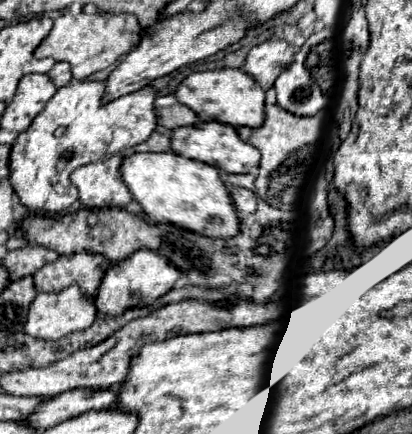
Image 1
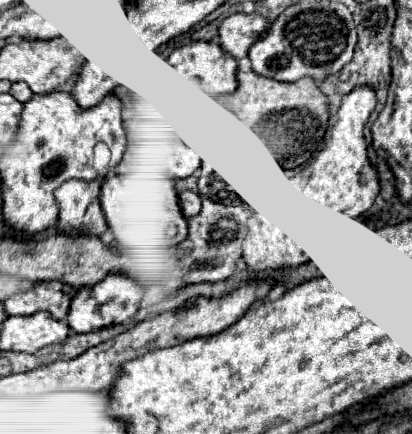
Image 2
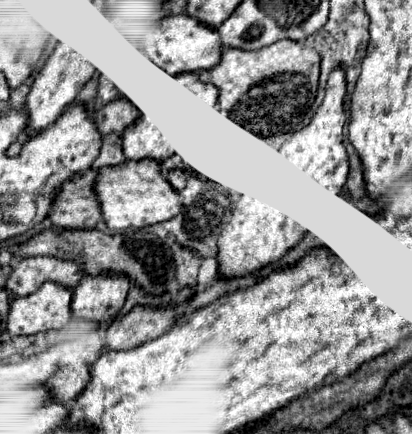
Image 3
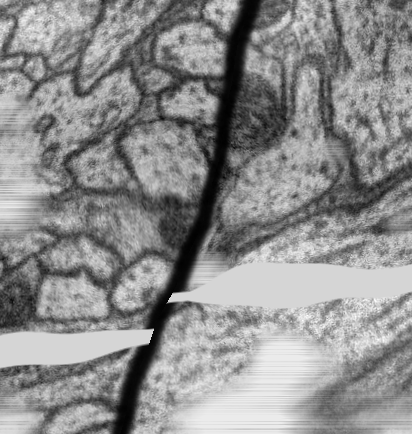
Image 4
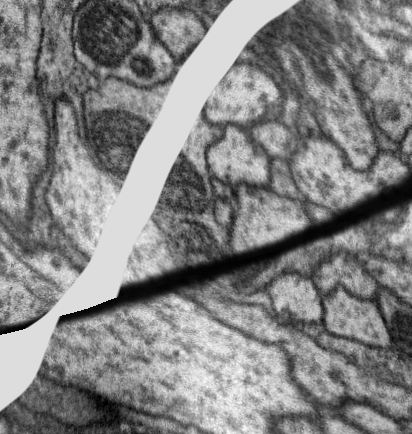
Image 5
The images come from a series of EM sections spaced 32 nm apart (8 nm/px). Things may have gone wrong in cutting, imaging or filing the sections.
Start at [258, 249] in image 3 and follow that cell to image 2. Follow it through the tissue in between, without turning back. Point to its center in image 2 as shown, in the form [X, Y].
[341, 183]

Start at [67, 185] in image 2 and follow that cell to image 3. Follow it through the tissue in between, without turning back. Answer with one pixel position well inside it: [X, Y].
[76, 206]

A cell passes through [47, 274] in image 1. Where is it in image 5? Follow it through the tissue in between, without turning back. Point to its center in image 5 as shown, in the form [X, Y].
[351, 274]

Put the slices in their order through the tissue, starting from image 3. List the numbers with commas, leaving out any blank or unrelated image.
3, 5, 4, 1, 2

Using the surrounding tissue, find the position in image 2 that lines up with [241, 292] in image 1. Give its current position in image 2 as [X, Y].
[198, 296]

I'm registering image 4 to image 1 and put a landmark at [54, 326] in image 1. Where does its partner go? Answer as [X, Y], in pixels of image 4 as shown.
[62, 309]

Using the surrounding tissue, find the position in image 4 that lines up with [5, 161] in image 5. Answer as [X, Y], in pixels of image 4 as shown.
[374, 139]

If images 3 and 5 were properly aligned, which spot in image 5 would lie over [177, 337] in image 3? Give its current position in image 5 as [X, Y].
[208, 324]

